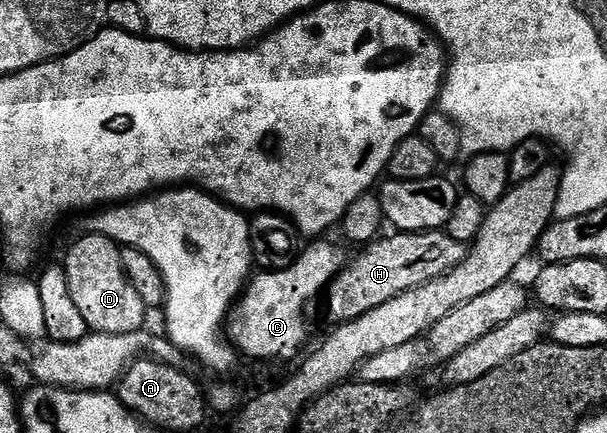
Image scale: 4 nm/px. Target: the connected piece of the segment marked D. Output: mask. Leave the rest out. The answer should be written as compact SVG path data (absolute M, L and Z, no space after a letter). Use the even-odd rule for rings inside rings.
M85 233L82 239L70 245L63 266L67 285L71 285L71 298L79 313L83 313L83 321L87 321L90 332L135 333L146 326L145 302L135 291L135 285L131 285L123 269L121 247L111 237Z

